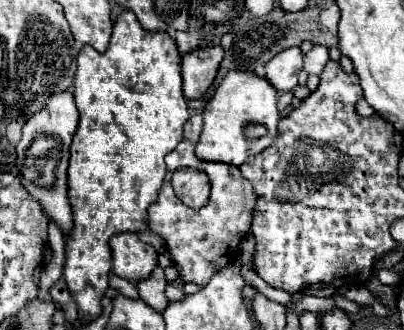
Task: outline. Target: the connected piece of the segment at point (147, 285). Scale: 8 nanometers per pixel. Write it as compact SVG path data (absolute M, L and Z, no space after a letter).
M156 267L150 279L144 279L142 283L138 283L138 291L140 291L140 299L144 303L148 303L152 309L156 309L158 313L164 313L166 305L170 303L166 297L166 277L164 277L164 269Z

